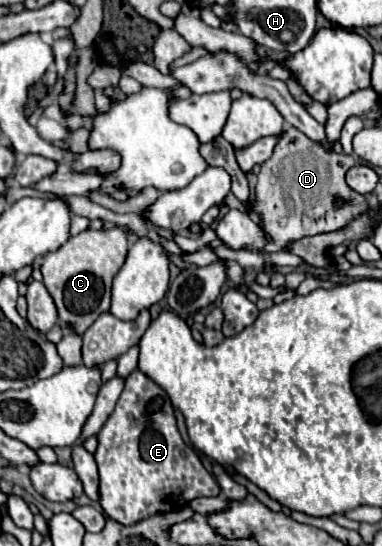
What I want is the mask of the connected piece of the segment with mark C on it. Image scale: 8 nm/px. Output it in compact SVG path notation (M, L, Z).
M84 230L72 236L64 246L48 252L42 258L44 286L48 288L54 304L58 308L60 322L74 328L74 334L84 334L92 322L108 312L110 308L110 286L112 278L118 274L128 252L128 240L124 230Z

